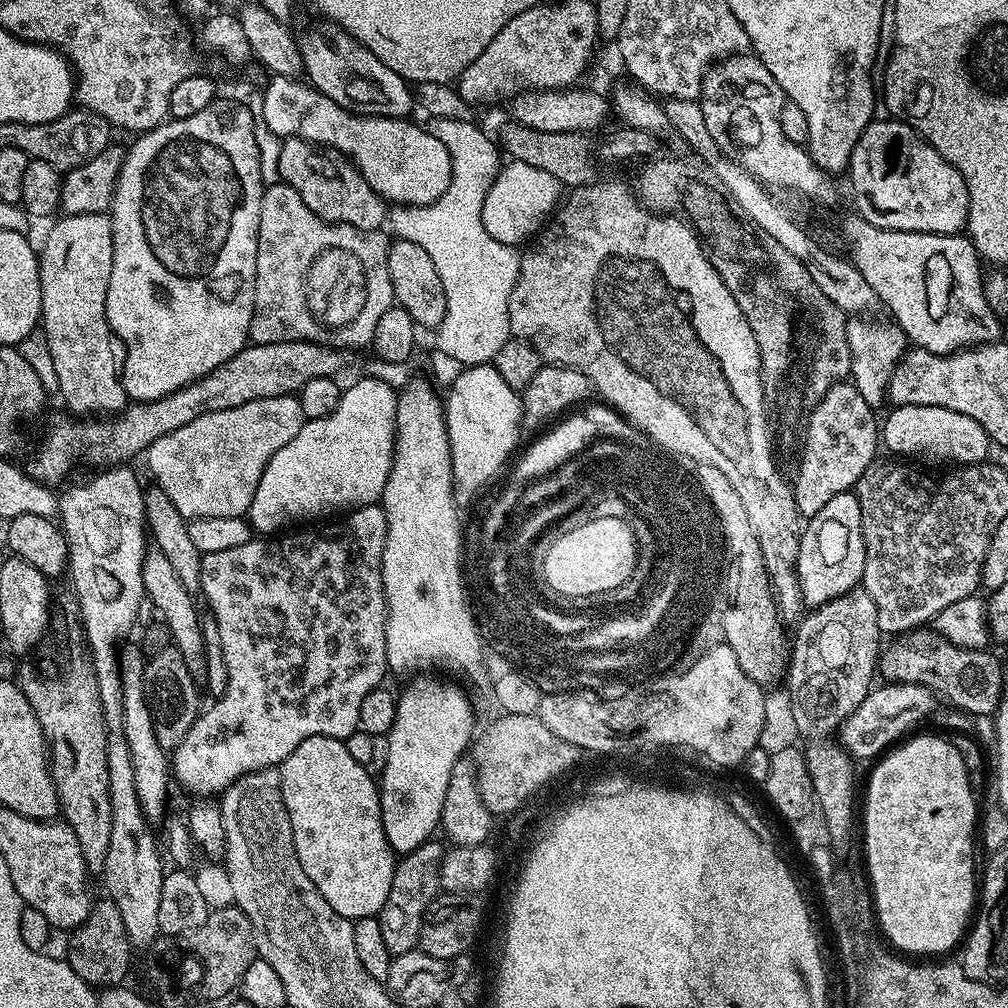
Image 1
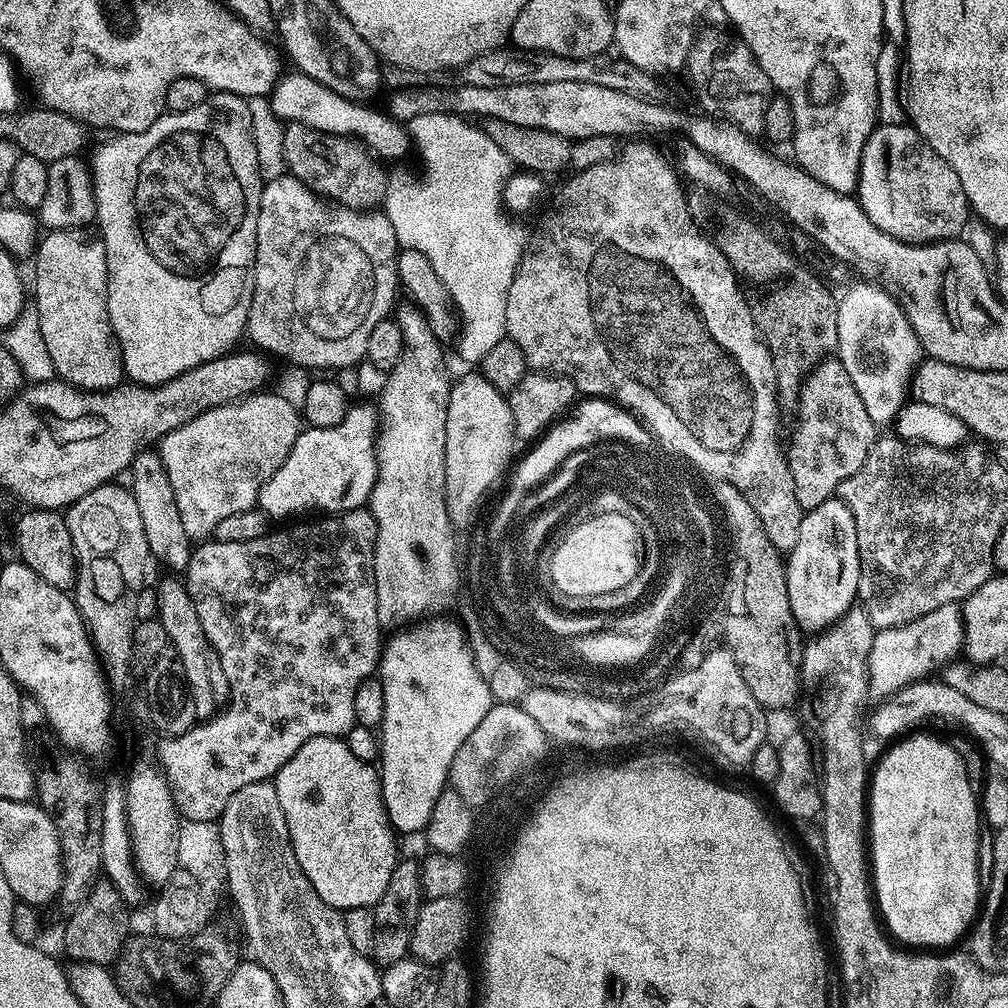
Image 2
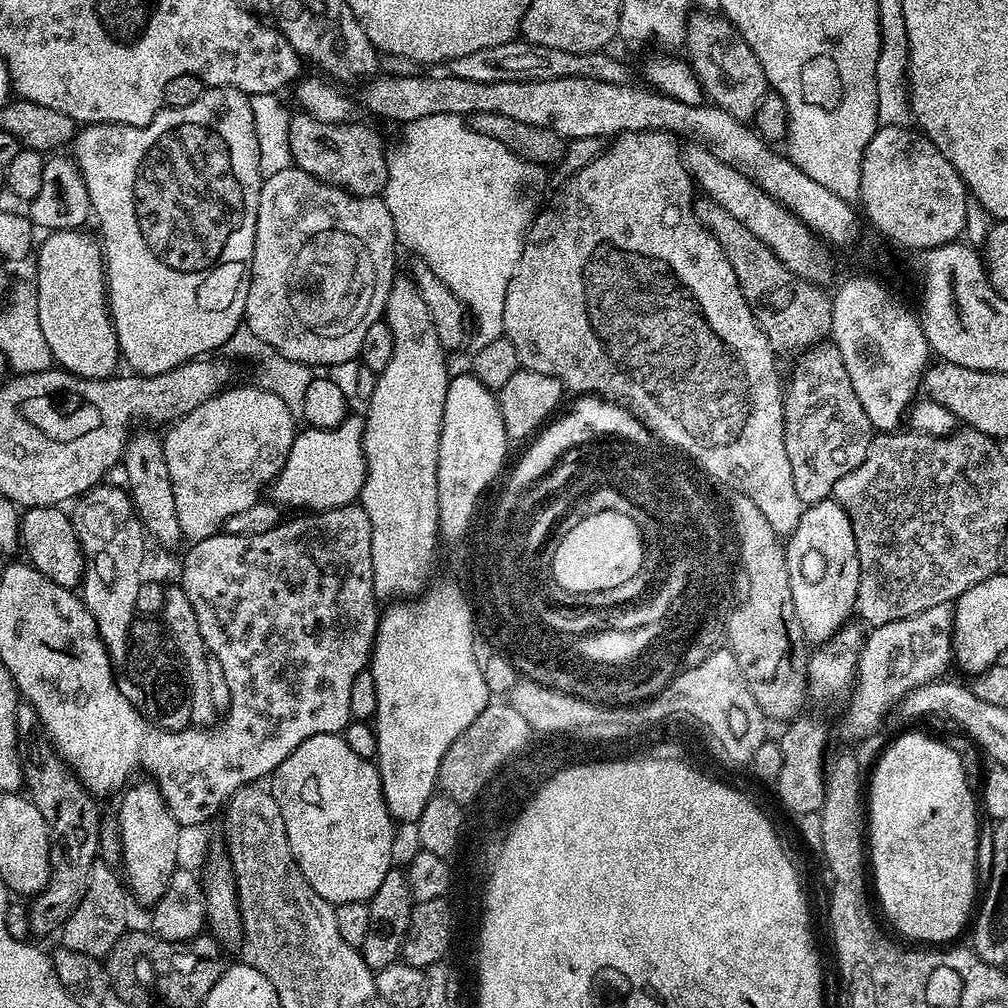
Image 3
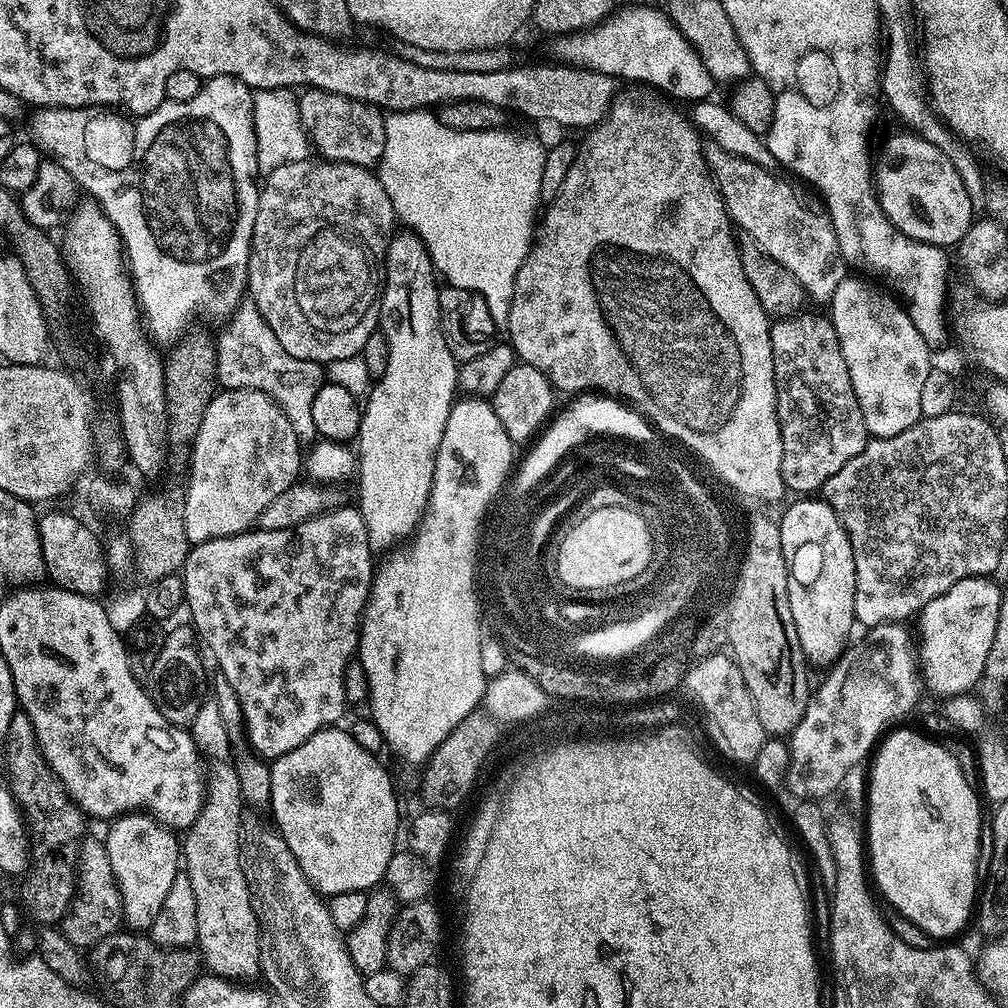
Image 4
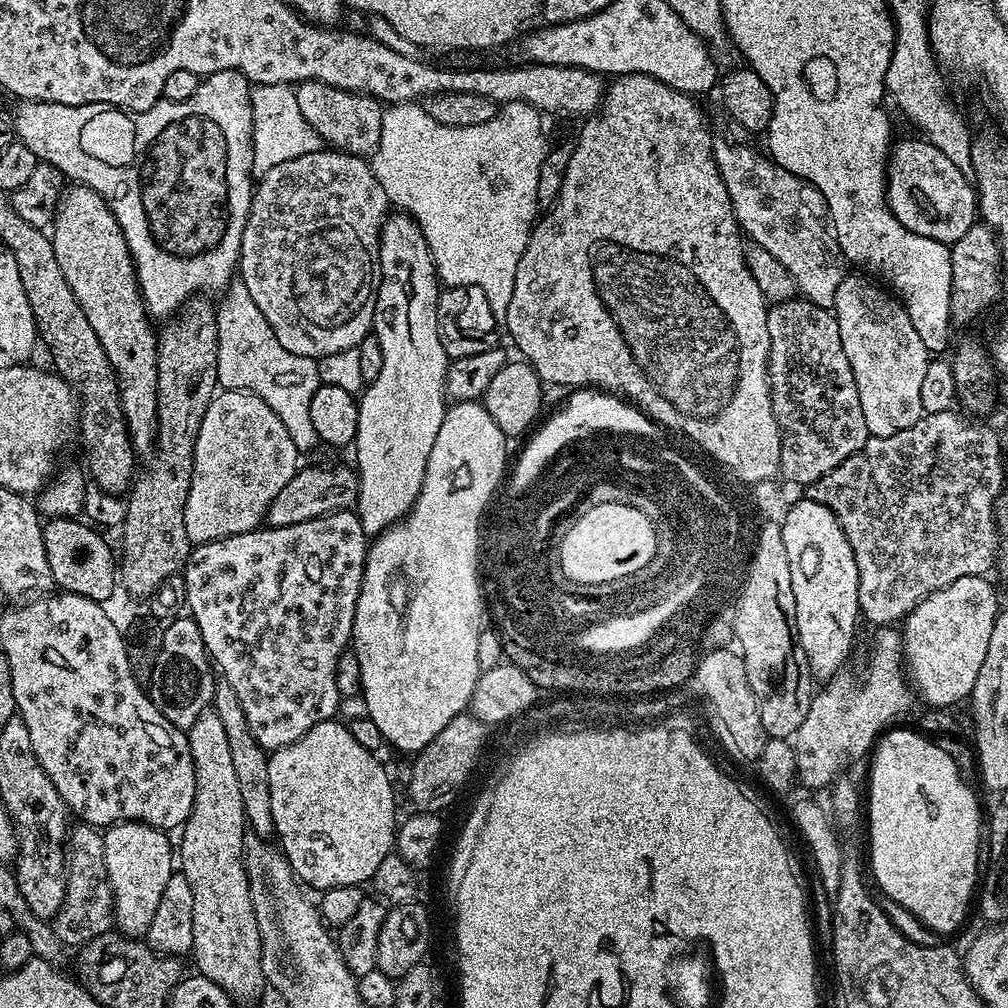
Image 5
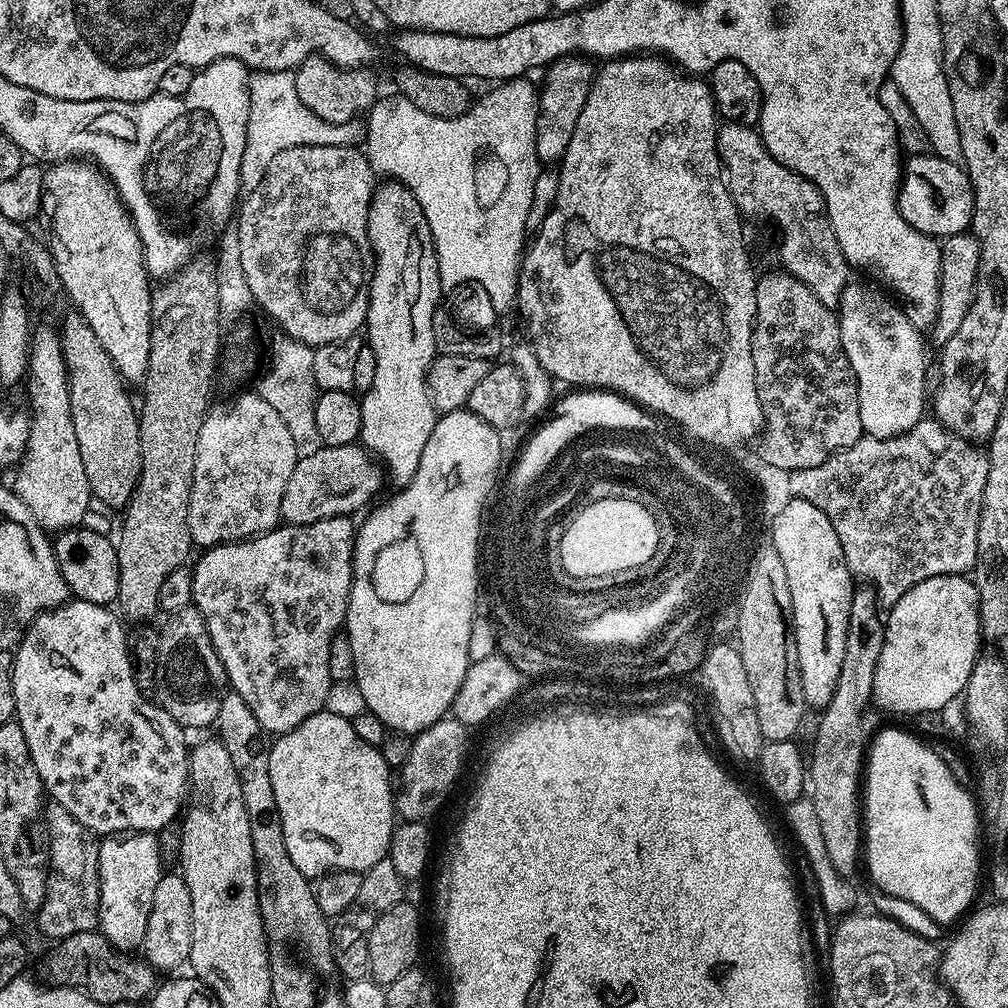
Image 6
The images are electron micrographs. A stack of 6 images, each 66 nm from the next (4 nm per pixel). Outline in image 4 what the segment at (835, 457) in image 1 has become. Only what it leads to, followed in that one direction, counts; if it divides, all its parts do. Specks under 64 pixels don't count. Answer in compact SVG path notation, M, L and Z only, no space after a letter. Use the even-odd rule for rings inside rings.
M804 315L782 318L771 325L772 357L776 375L776 413L780 419L784 451L782 476L787 491L796 492L792 494L819 493L824 483L834 478L834 474L838 474L838 470L842 470L842 466L846 466L846 462L850 462L854 454L862 454L870 439L866 422L862 418L862 406L858 406L858 398L850 382L850 370L846 366L846 358L842 358L842 346L831 319L827 315Z

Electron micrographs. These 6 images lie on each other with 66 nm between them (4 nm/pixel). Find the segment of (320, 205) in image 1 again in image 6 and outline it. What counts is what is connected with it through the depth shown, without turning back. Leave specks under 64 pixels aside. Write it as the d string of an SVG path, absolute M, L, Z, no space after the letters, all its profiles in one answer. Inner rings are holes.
M314 55L306 58L299 68L295 69L296 89L298 98L302 98L302 106L306 106L318 118L322 118L331 124L350 124L357 119L356 116L367 113L376 103L378 93L376 93L376 80L368 73L367 67L355 70L345 70L331 64L322 55Z

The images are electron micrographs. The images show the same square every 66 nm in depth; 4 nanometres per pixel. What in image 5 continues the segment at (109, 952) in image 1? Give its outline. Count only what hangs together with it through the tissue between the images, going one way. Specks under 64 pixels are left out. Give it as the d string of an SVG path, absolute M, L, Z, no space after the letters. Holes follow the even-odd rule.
M80 822L71 829L66 841L64 901L50 923L65 946L79 946L113 931L112 891L106 874L104 837L93 825Z

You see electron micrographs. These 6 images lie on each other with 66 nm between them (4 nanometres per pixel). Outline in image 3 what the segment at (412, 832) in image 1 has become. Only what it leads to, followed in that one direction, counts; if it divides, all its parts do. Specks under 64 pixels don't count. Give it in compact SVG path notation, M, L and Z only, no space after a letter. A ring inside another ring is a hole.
M438 585L437 589L431 594L420 594L415 598L405 599L403 602L389 603L388 606L389 608L385 612L383 609L376 625L376 641L372 647L370 661L370 670L374 674L374 686L378 689L378 710L374 717L374 727L378 738L378 754L375 763L380 770L380 781L386 798L386 806L390 810L393 821L409 820L409 822L415 822L419 820L422 810L426 810L428 799L437 791L442 758L450 750L453 742L468 729L470 722L474 722L474 718L478 718L478 714L482 714L484 707L490 703L490 693L484 681L484 669L481 661L479 659L476 661L478 628L476 624L475 626L472 625L474 608L469 597L461 589Z

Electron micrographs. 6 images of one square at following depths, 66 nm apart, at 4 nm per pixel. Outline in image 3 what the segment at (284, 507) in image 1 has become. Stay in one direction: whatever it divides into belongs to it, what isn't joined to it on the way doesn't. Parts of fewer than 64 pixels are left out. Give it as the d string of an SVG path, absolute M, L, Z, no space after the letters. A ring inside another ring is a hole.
M356 414L349 415L337 428L305 427L292 443L290 454L284 463L284 469L276 475L270 485L271 499L277 505L289 504L296 510L327 510L341 508L347 504L359 501L360 491L364 489L368 463L364 461L364 421Z

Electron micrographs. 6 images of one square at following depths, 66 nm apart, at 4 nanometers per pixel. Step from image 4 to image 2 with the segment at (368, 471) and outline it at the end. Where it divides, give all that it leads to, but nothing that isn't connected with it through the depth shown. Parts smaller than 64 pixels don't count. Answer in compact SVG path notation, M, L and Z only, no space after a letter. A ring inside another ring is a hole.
M414 306L397 307L396 325L402 330L404 353L398 366L388 373L385 388L378 396L378 412L382 423L376 437L376 481L370 501L370 511L376 519L376 549L374 550L374 582L378 594L378 622L381 629L396 628L407 620L423 617L424 611L438 606L450 594L456 580L452 552L456 546L449 533L444 515L446 486L446 410L452 384L444 365L440 341L430 330L425 318Z

